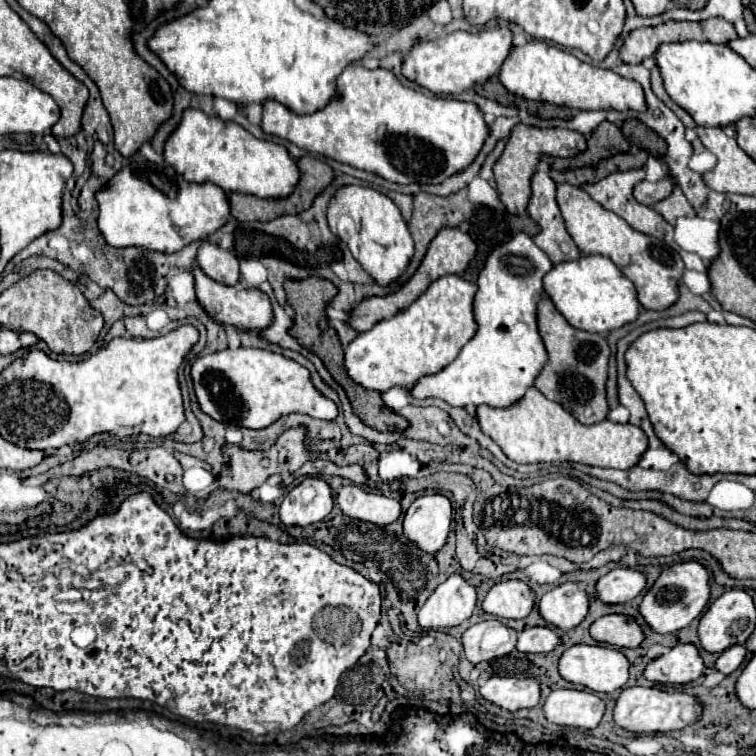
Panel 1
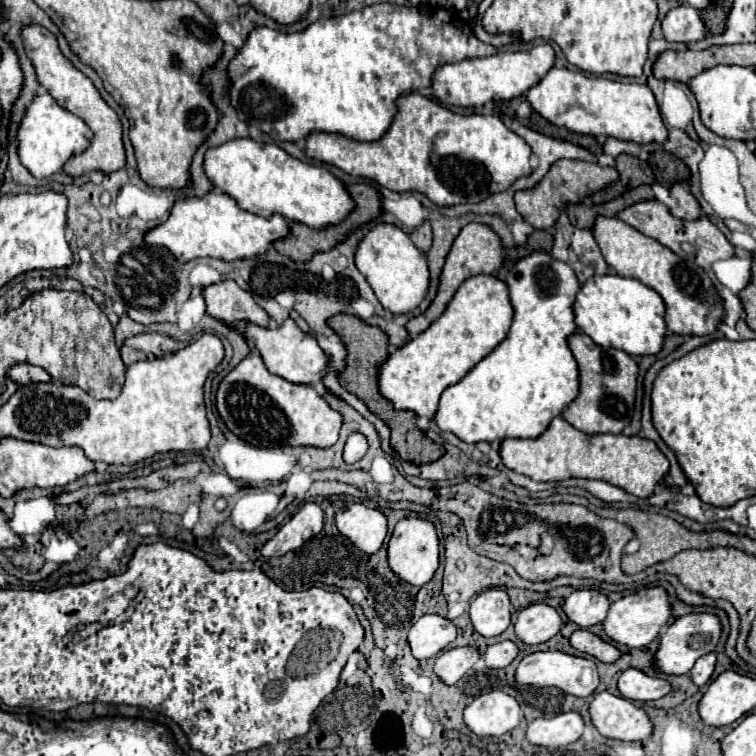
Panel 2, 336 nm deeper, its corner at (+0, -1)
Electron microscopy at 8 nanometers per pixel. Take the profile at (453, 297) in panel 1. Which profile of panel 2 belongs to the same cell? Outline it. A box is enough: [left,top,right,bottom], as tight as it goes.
[378,275,512,419]

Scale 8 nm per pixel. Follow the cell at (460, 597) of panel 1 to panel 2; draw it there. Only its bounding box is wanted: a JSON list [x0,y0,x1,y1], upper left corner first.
[408,615,456,659]

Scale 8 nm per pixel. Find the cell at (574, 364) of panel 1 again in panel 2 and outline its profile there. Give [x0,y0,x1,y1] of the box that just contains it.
[562,331,636,433]

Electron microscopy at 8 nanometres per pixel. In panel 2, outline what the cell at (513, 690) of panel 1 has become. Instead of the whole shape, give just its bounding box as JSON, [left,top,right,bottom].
[464,689,522,737]

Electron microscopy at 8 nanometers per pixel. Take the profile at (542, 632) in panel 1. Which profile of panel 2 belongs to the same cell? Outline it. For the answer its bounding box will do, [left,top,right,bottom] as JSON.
[484,641,520,669]

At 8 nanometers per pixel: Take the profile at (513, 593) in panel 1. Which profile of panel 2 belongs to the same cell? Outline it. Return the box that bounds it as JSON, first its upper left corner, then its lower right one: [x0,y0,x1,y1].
[470,589,510,637]

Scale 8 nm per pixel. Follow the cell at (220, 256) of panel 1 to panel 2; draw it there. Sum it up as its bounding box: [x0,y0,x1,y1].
[202,279,268,325]

